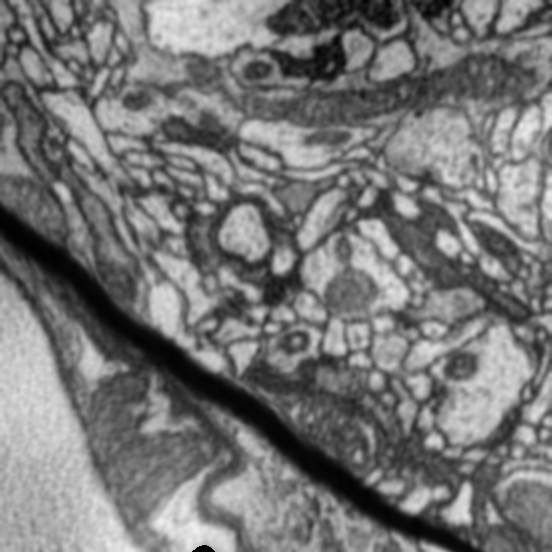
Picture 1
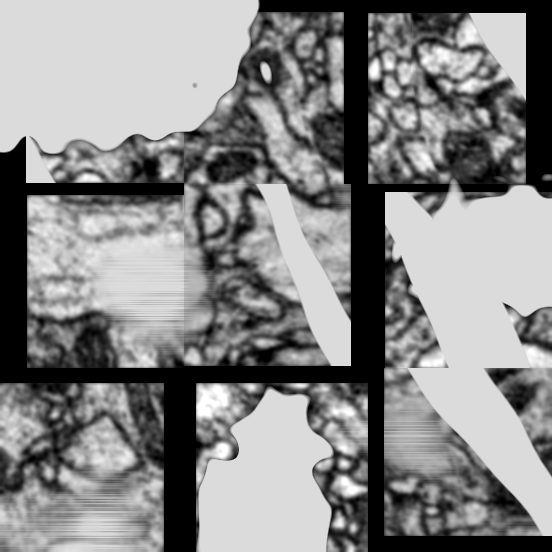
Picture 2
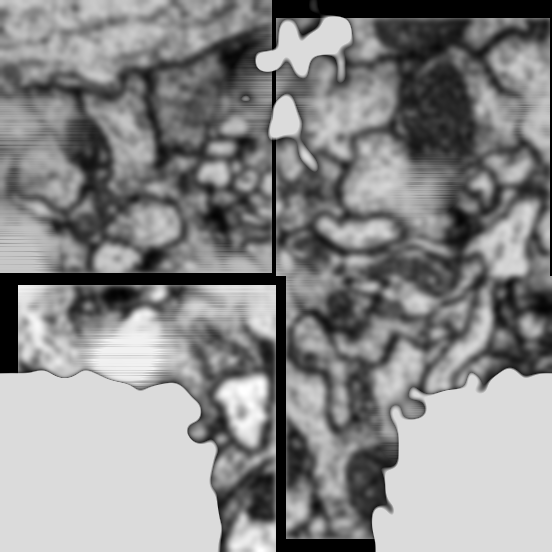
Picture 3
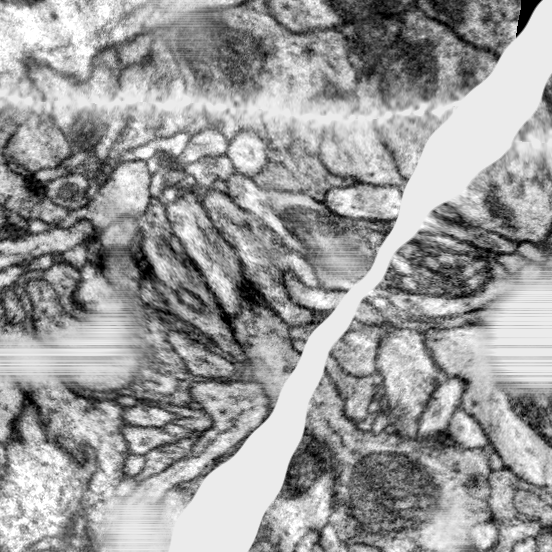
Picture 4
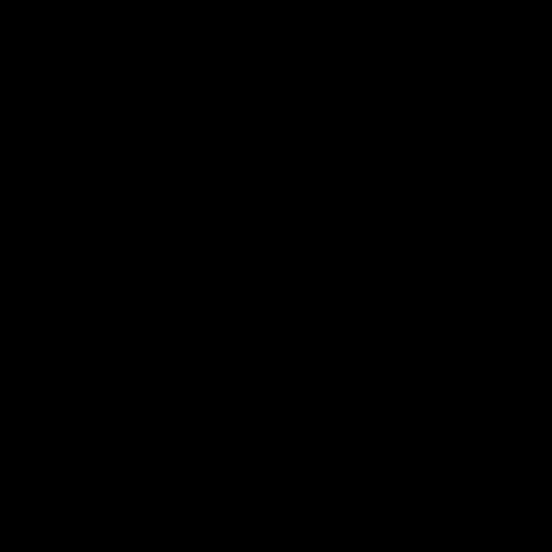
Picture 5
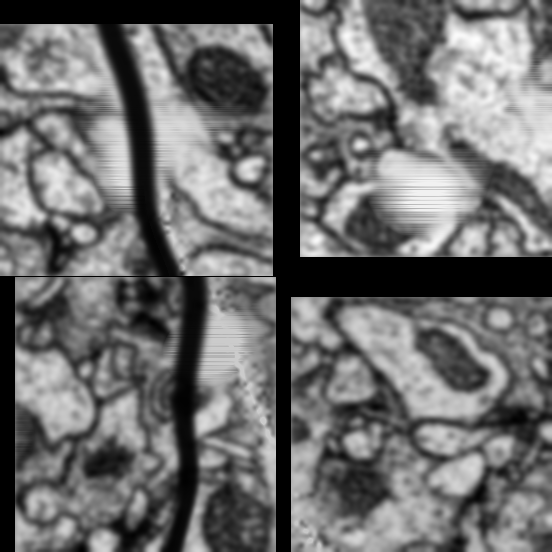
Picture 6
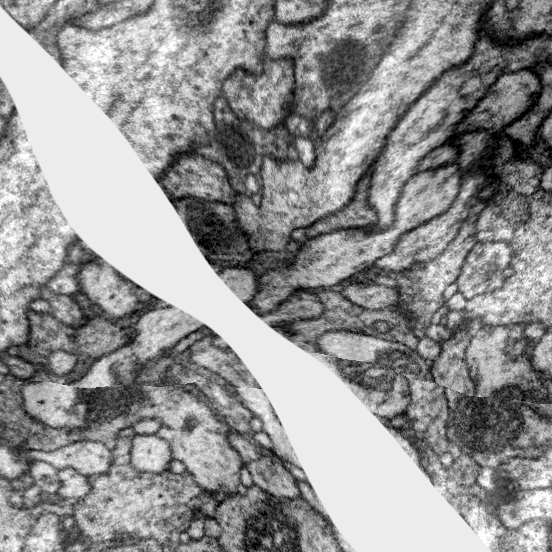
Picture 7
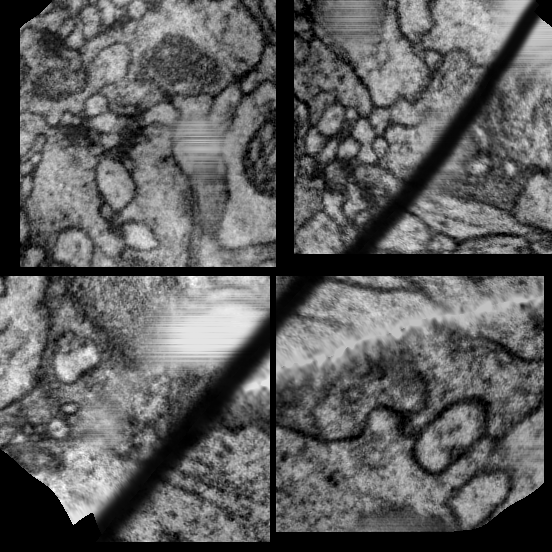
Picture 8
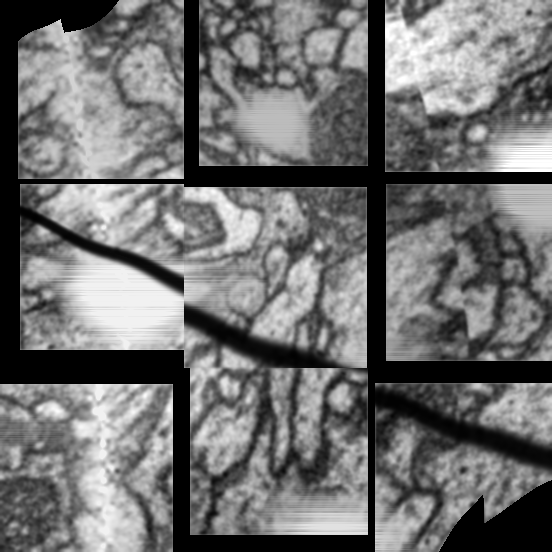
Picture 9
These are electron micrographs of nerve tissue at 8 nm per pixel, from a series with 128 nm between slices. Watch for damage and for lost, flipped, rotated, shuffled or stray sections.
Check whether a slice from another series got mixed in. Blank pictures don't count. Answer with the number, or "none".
1

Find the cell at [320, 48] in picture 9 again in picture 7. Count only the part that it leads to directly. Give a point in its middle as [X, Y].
[88, 458]

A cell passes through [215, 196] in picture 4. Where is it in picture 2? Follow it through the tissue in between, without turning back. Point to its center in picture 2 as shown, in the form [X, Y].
[453, 137]

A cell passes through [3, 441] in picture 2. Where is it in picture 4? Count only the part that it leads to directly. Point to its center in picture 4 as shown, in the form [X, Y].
[37, 146]

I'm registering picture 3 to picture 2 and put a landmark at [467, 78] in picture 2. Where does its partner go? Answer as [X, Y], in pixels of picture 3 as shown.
[359, 261]

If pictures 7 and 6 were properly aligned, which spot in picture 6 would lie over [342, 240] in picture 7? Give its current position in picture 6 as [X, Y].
[195, 243]

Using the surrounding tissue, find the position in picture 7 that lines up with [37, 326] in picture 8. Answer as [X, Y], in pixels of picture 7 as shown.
[53, 436]

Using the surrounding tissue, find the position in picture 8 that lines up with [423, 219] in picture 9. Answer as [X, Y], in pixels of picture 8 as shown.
[178, 395]

